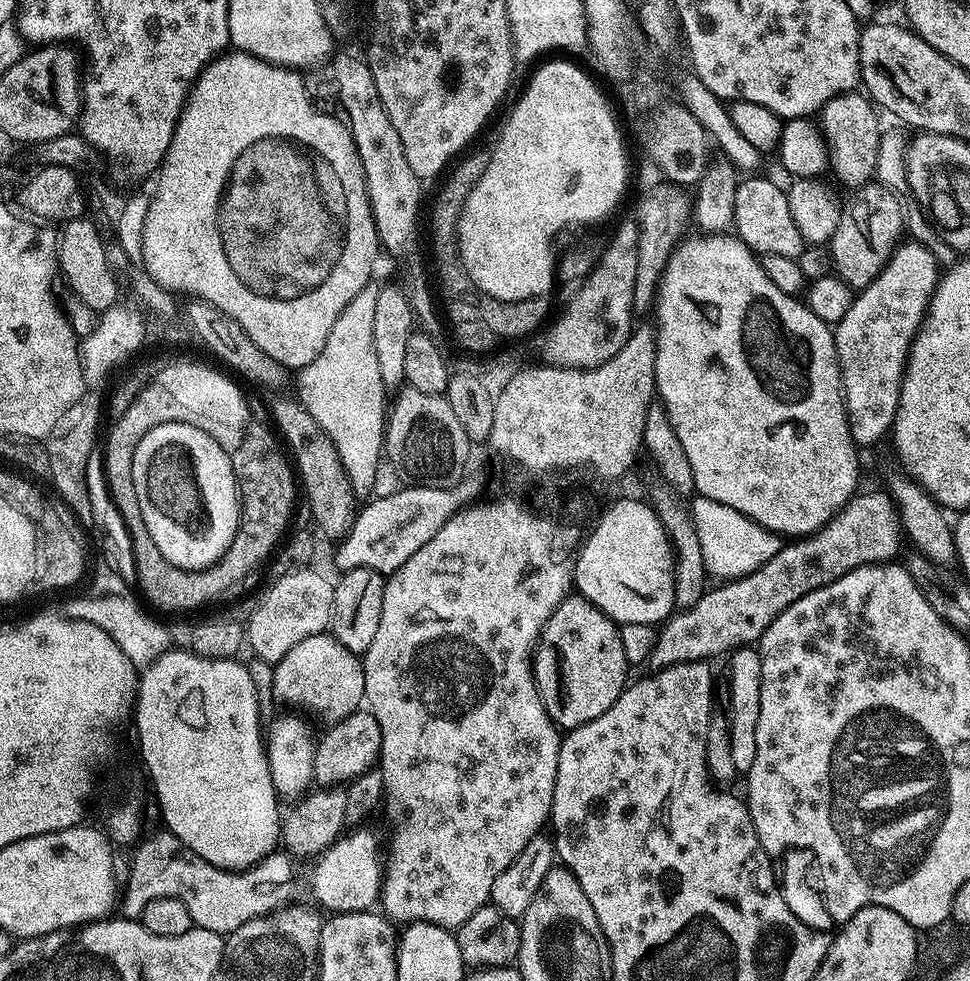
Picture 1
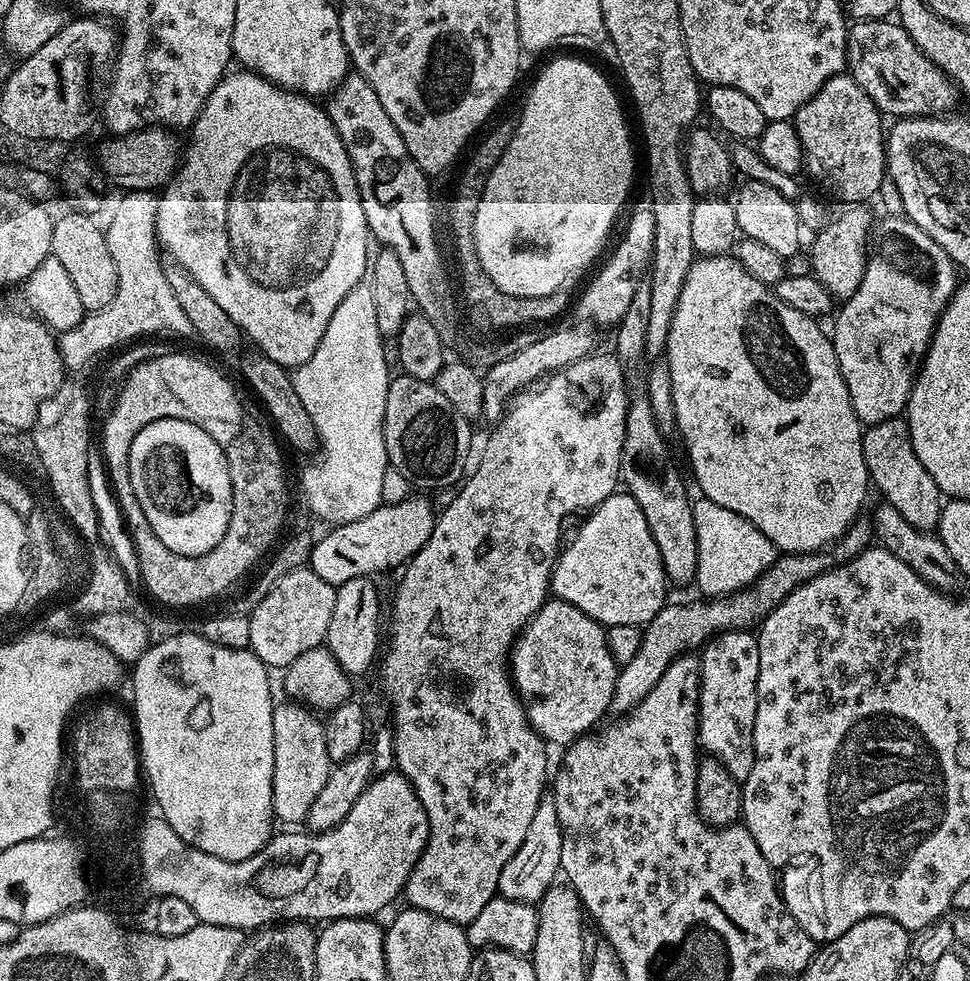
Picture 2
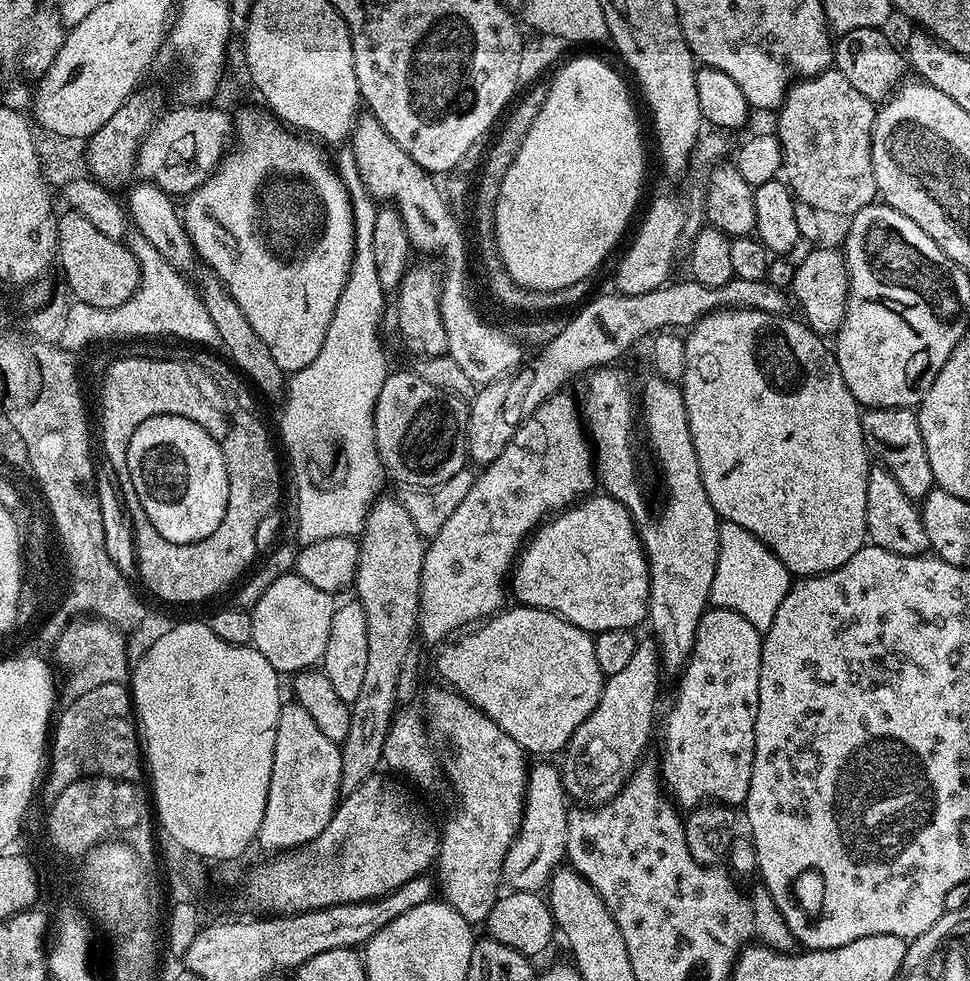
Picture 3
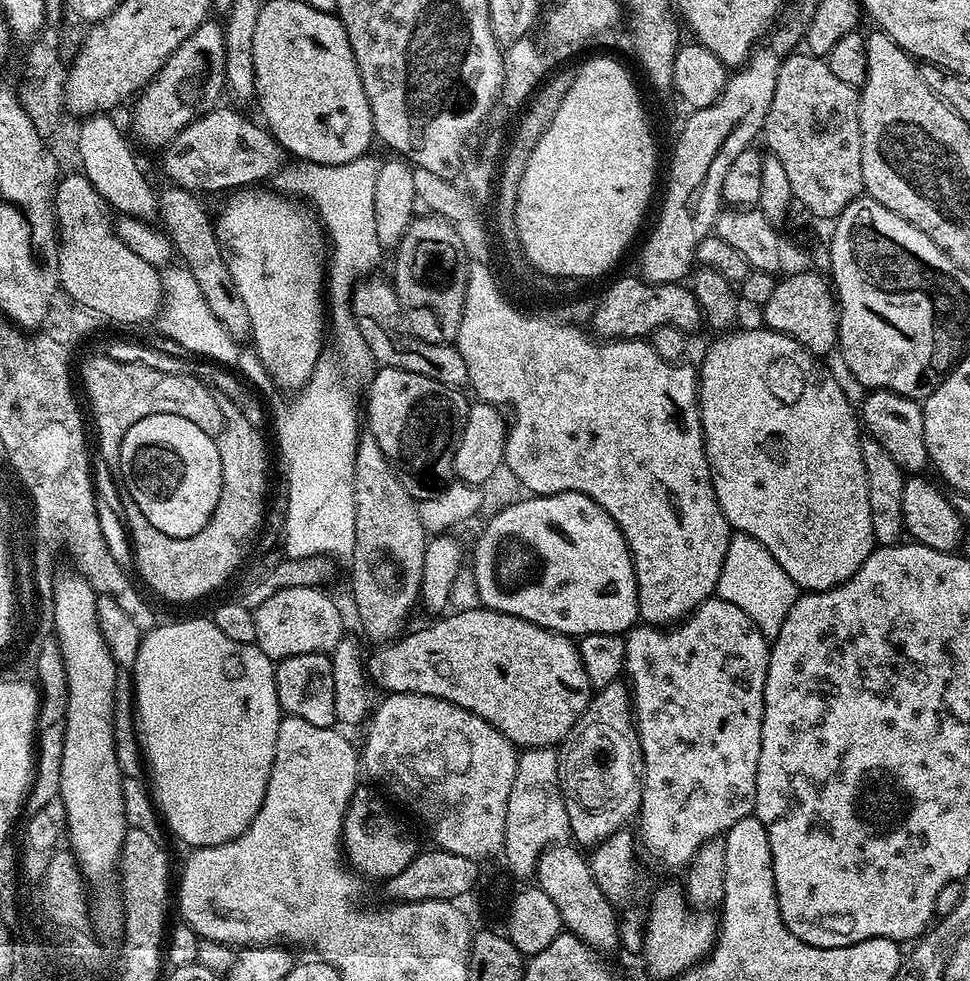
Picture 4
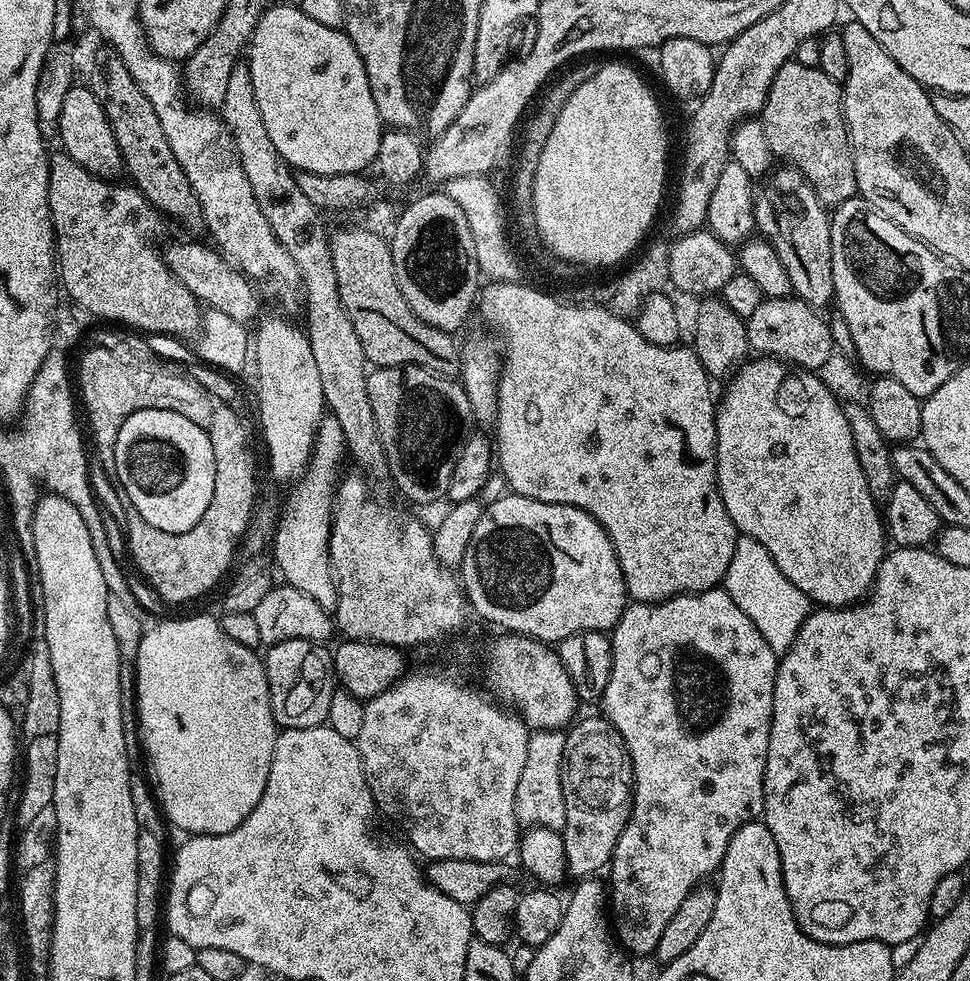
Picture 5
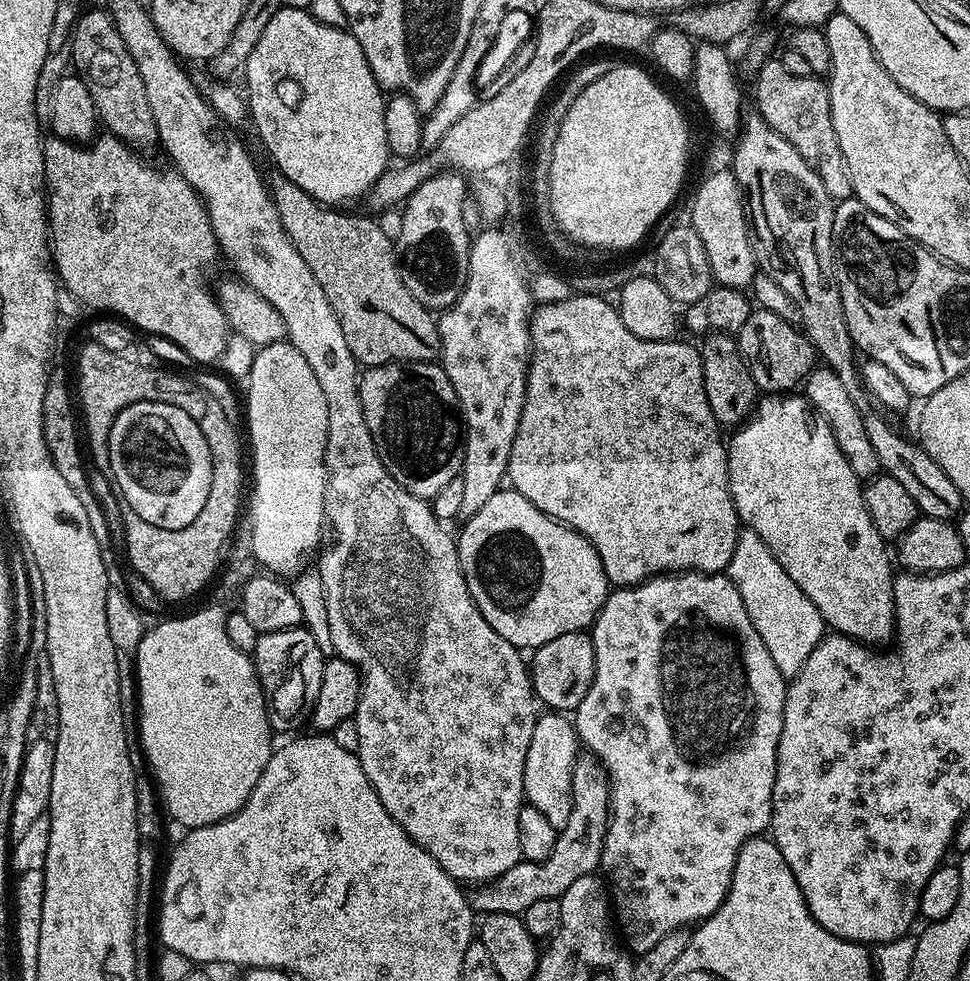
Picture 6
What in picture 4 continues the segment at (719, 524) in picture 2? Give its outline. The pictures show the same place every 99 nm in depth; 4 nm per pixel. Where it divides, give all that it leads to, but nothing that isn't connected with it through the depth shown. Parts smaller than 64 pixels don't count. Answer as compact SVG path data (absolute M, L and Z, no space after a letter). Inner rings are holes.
M736 532L730 538L730 546L726 550L726 562L722 562L722 574L716 583L715 595L719 599L730 602L758 626L758 630L768 641L782 630L782 622L786 622L786 614L790 614L790 606L794 606L798 589L796 583L774 562L774 554L762 546L754 538L744 532Z

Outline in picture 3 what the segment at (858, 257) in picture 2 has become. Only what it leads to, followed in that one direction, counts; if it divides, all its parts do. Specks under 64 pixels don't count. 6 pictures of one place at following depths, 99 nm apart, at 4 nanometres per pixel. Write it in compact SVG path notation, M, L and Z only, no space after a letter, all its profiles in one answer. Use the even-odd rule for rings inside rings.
M839 247L816 248L806 253L793 270L790 296L795 307L800 307L799 315L808 327L821 334L839 332L848 305L848 267L843 251Z

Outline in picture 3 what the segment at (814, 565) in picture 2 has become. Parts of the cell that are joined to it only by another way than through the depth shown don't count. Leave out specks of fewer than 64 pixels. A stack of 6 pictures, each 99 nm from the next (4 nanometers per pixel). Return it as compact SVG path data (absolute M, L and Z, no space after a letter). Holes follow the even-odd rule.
M641 639L629 664L604 681L598 706L574 730L562 753L564 791L577 805L595 806L610 802L624 789L625 782L641 763L644 747L652 736L652 715L656 712L656 694L662 675L662 656L655 639Z

